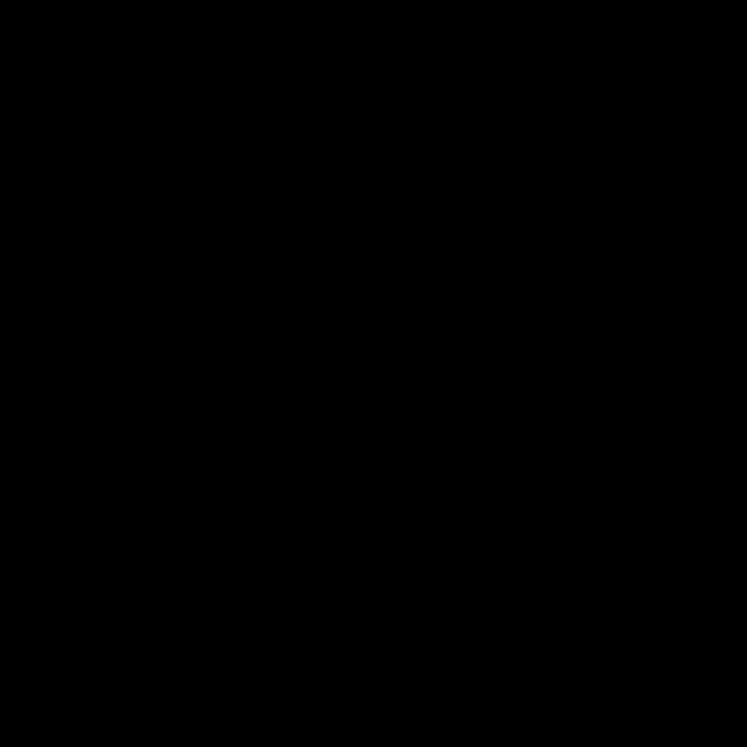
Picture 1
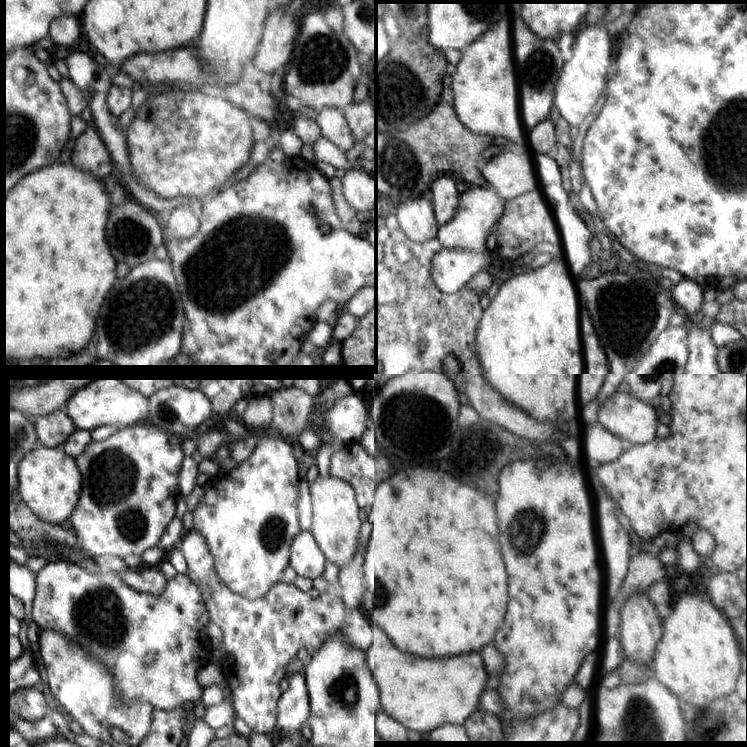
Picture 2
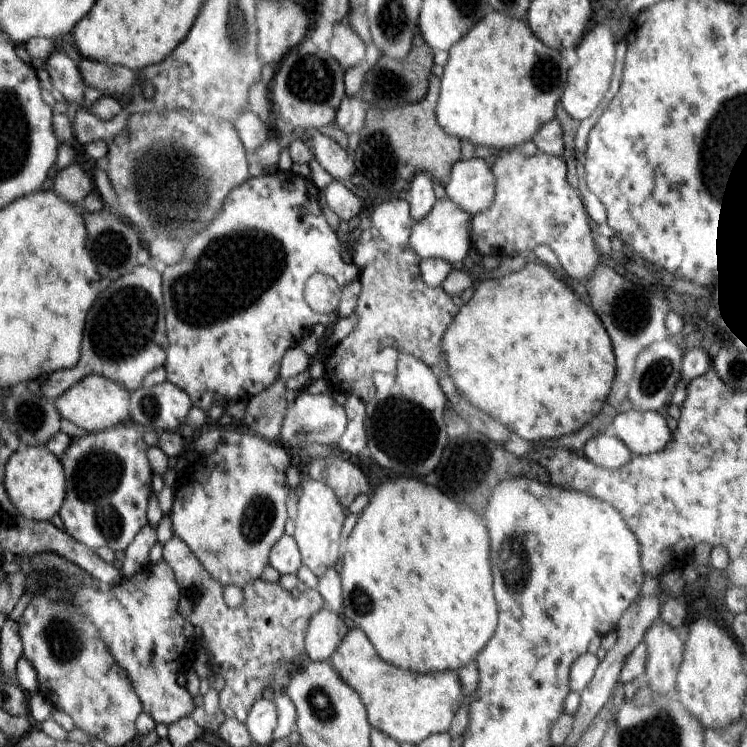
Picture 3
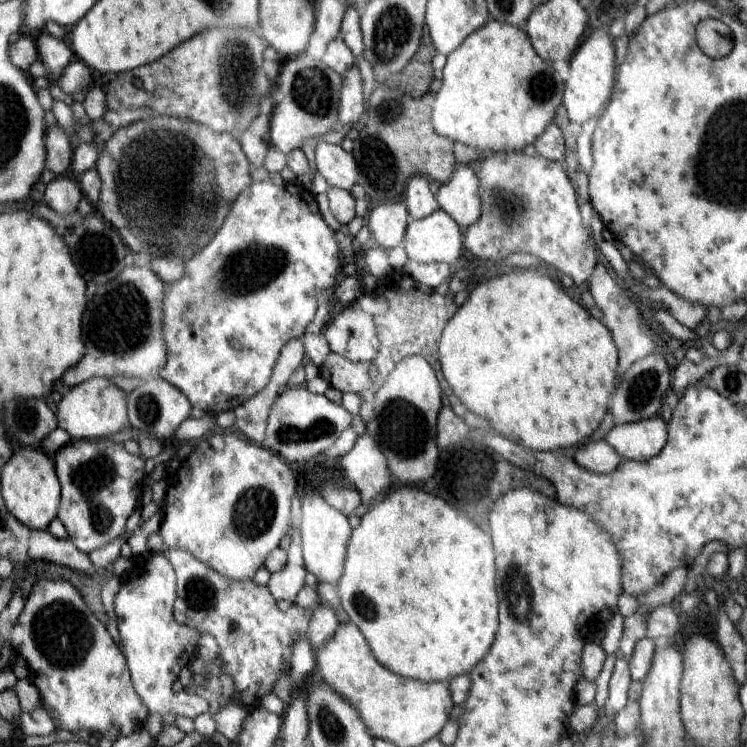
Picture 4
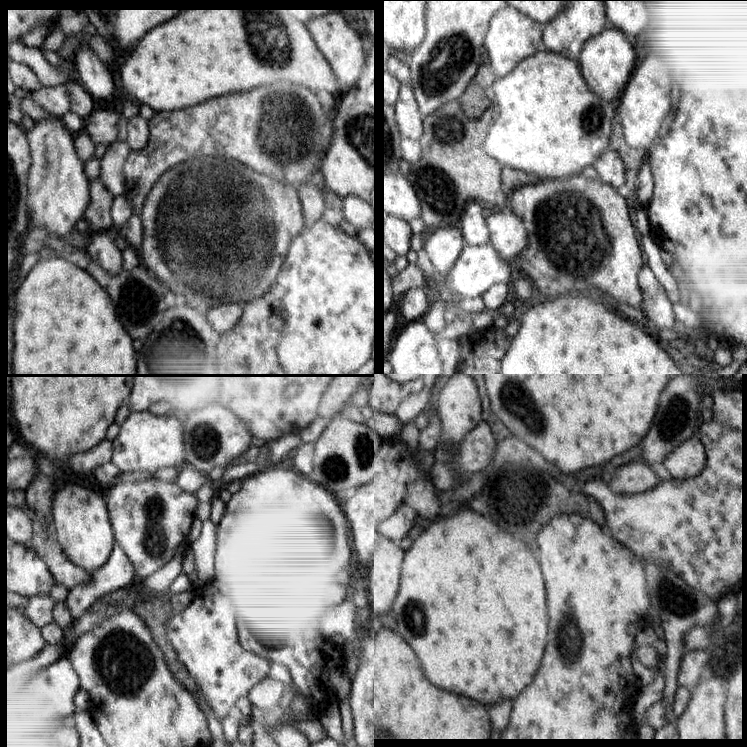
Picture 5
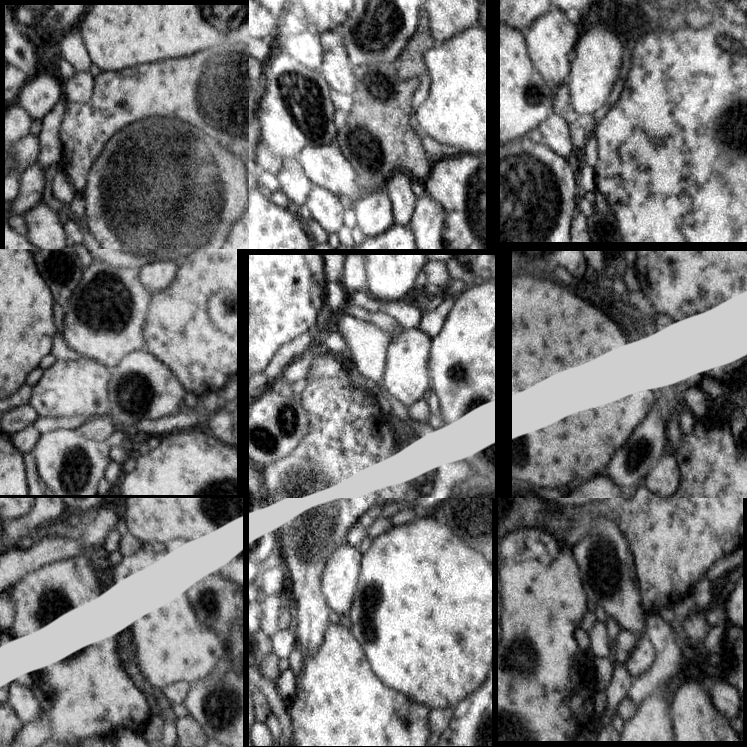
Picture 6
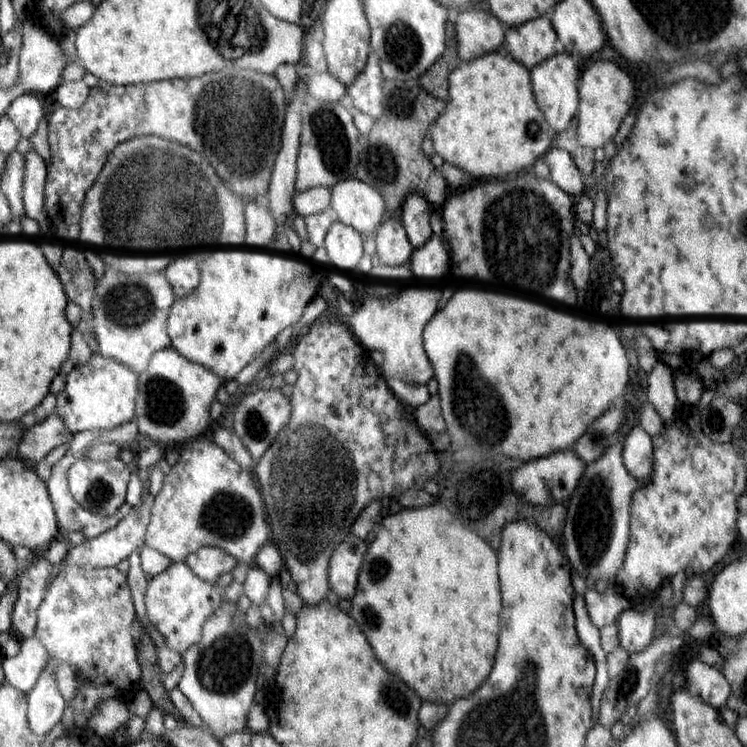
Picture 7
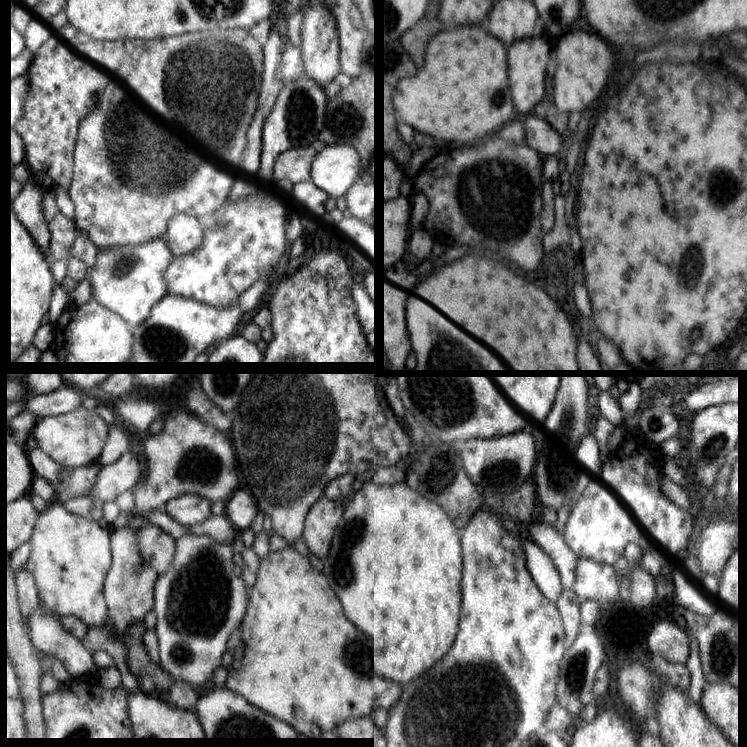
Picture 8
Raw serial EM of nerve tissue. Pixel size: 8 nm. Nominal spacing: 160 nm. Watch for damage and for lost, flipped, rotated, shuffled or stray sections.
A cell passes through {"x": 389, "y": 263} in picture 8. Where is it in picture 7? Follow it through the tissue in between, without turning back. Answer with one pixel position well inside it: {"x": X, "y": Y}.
{"x": 430, "y": 265}

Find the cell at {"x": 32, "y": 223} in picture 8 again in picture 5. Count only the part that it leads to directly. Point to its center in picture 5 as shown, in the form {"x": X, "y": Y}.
{"x": 103, "y": 250}

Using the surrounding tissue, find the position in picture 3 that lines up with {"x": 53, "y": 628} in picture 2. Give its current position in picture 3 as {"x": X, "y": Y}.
{"x": 40, "y": 622}

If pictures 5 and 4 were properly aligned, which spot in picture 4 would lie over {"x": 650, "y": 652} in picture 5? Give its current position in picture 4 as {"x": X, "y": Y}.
{"x": 602, "y": 642}

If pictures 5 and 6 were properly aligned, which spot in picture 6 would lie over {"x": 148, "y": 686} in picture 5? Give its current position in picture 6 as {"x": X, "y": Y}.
{"x": 88, "y": 668}

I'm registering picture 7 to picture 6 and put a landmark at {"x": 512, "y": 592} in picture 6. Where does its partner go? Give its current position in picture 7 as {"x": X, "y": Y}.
{"x": 512, "y": 576}

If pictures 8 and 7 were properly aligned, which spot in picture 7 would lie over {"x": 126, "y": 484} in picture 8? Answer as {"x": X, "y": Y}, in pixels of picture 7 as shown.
{"x": 149, "y": 532}

